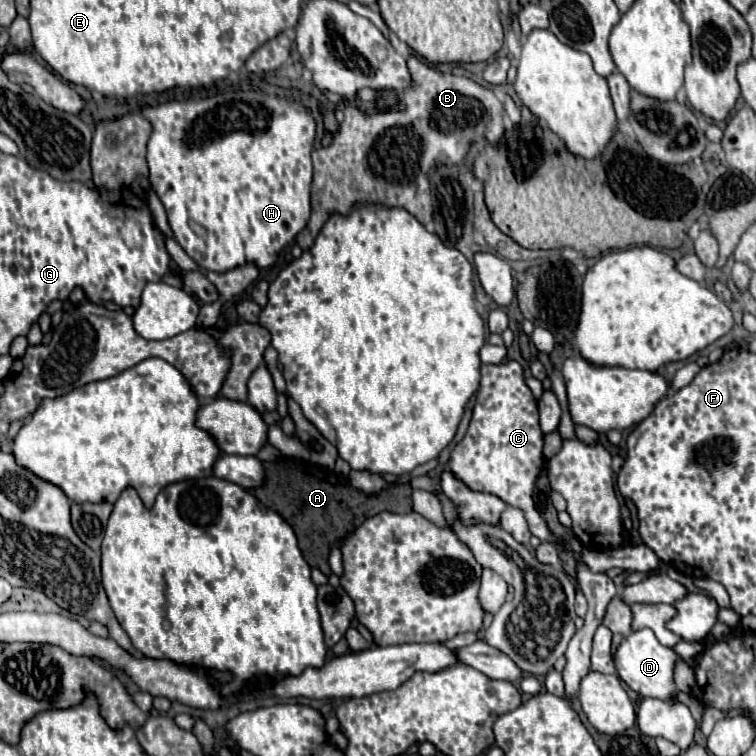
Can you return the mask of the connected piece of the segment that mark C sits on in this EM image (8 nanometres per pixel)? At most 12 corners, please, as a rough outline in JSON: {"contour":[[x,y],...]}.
{"contour":[[514,359],[482,363],[468,431],[446,469],[468,489],[534,507],[538,405]]}

